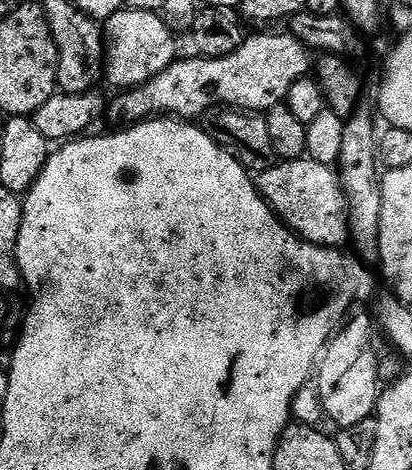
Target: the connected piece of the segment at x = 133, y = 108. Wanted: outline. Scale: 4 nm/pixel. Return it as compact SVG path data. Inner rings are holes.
M254 35L243 38L238 51L208 59L174 60L164 73L156 73L141 87L123 90L108 103L108 119L114 125L133 125L151 117L177 117L198 121L211 109L226 108L265 113L286 101L288 89L312 71L312 52L295 35Z

